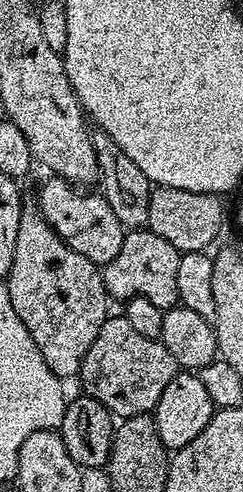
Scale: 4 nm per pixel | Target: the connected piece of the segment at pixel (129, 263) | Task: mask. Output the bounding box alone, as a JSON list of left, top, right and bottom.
[103,227,180,309]

